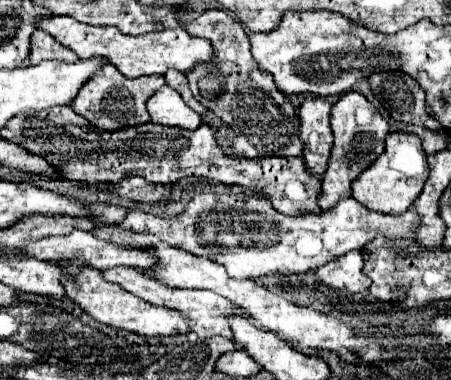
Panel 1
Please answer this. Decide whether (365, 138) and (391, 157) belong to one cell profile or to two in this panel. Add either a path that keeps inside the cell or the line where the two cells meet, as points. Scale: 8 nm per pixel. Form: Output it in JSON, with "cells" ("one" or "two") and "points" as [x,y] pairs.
{"cells":"two","points":[[352,197],[352,182],[364,170],[367,170],[368,166],[371,166],[374,160],[377,160],[378,156],[384,152],[386,136],[389,133]]}

